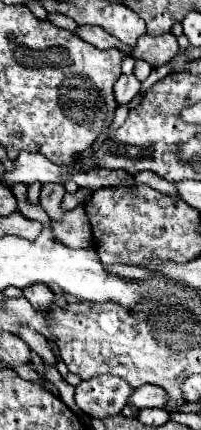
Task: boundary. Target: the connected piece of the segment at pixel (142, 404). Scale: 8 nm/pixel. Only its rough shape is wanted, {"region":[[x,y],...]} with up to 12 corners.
{"region":[[151,384],[135,388],[129,406],[163,408],[165,392]]}

